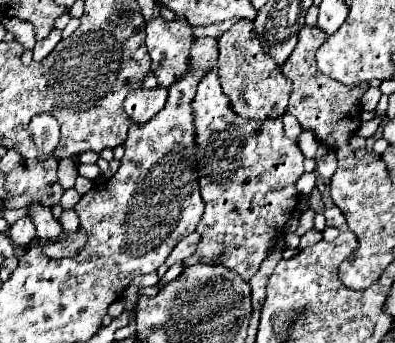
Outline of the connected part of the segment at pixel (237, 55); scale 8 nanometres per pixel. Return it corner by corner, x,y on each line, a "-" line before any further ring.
251,20
235,22
221,38
219,38
219,78
225,96
231,102
231,110
245,120
269,120
285,114
287,100
291,94
289,80
281,74
277,62
263,50
259,36
255,34
255,26

